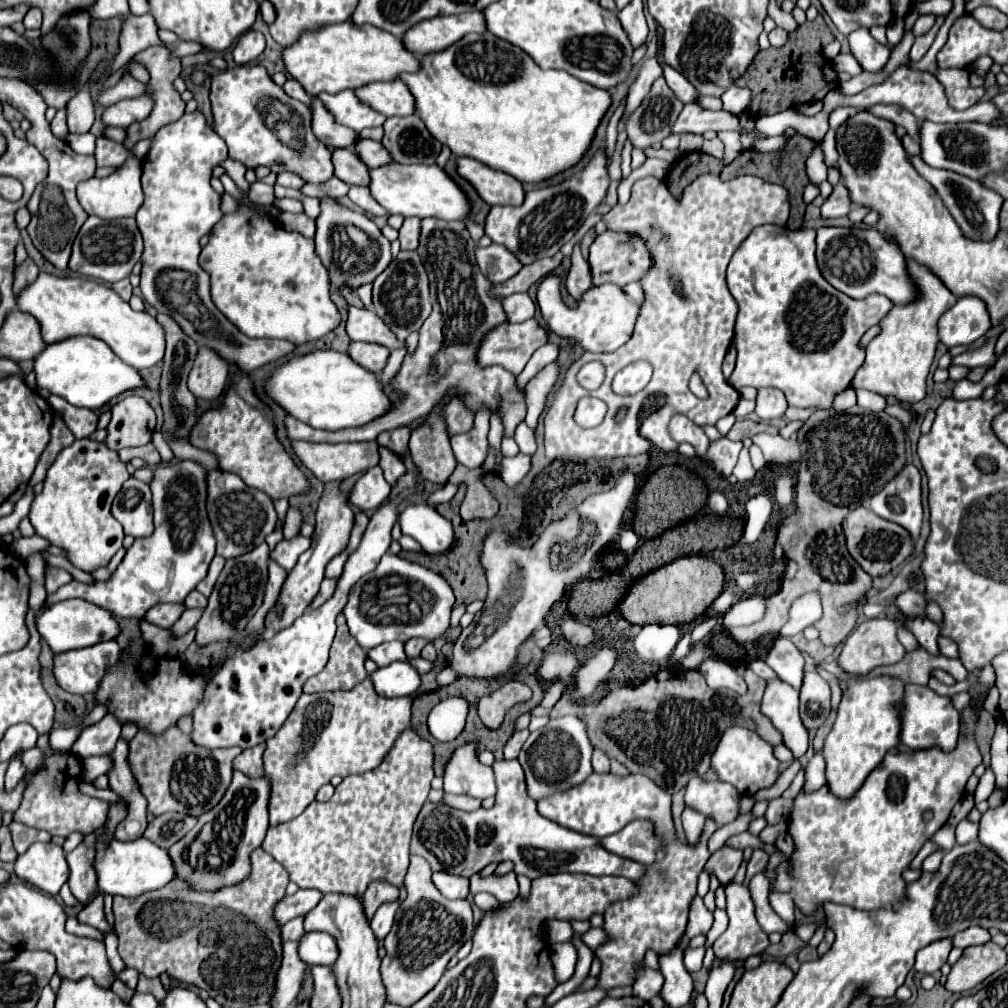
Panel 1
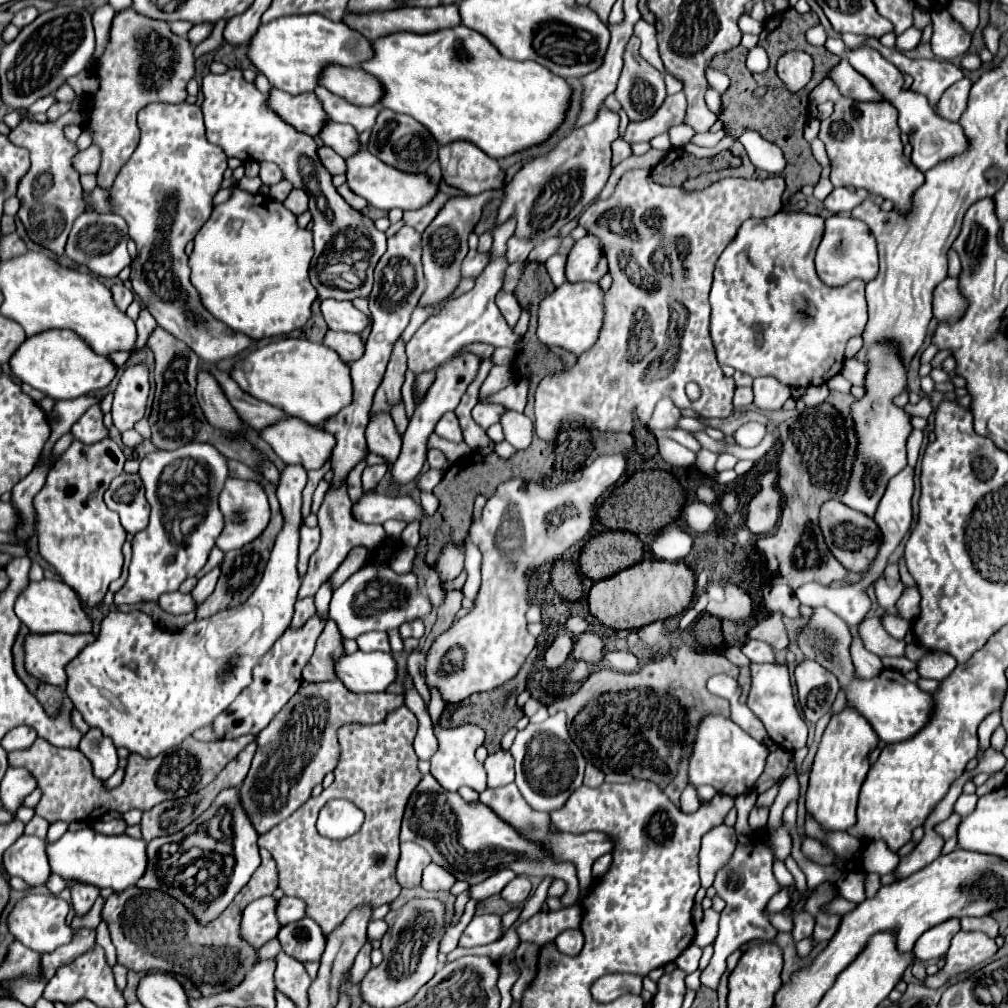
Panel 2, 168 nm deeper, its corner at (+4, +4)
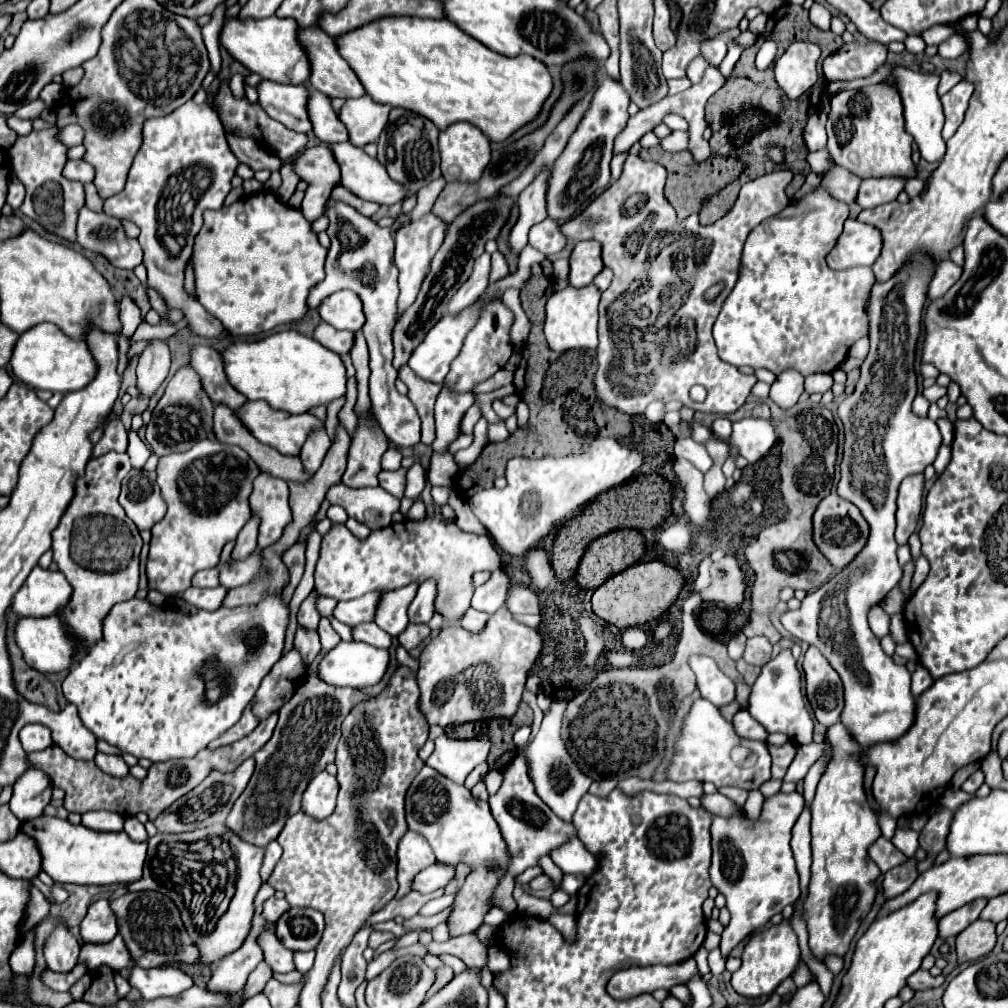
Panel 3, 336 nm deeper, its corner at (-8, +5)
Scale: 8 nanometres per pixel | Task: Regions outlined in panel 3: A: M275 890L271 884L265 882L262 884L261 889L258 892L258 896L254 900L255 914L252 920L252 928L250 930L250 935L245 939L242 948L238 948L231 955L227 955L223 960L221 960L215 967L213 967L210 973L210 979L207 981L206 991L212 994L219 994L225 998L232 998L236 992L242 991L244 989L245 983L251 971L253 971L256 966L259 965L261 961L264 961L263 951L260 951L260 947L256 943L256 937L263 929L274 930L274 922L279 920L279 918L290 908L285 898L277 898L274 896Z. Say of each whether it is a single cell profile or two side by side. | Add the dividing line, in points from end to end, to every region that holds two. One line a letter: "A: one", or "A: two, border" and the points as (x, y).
A: two, border (273, 896), (268, 897), (261, 903), (259, 911), (264, 919), (273, 923)

